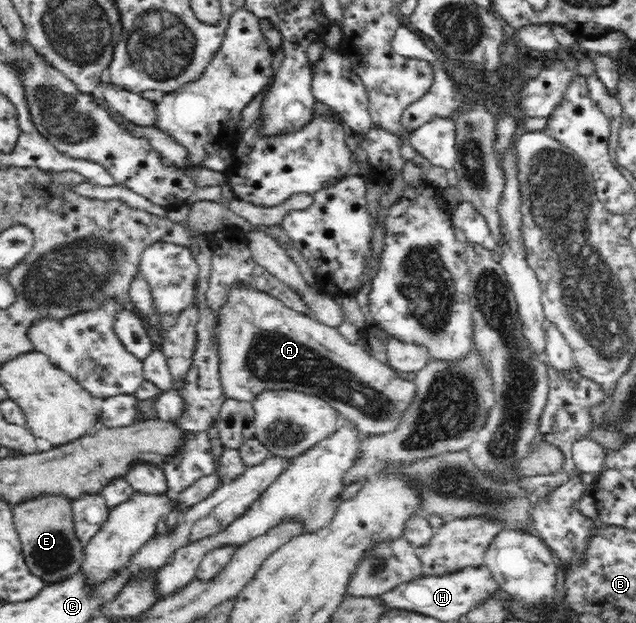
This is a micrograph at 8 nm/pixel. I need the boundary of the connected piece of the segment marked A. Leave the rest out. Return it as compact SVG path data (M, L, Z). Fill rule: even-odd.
M240 281L232 283L227 288L218 313L220 383L226 398L251 402L264 389L305 392L325 400L340 417L351 420L364 435L393 431L398 426L399 413L414 398L413 381L399 377L394 368L372 358L359 343L346 340L336 327L324 324L312 315L288 308L281 299L269 292Z

